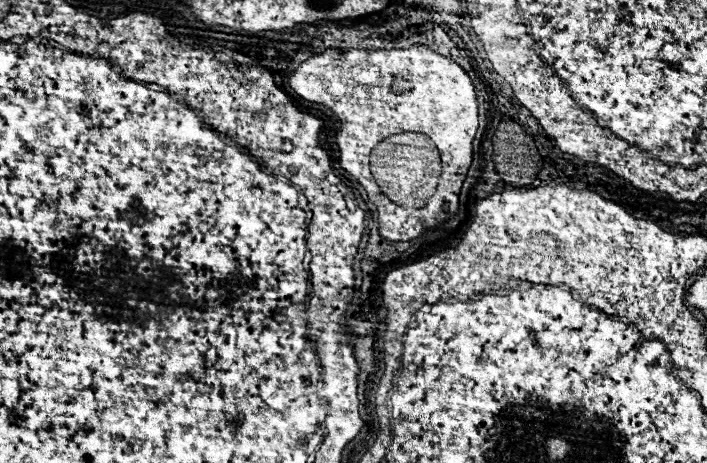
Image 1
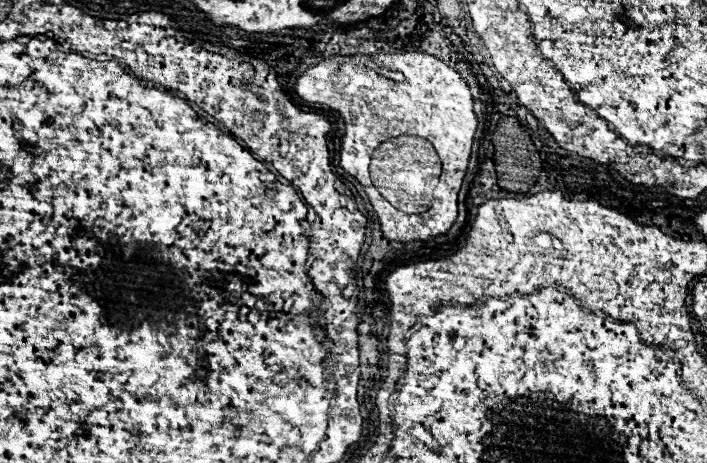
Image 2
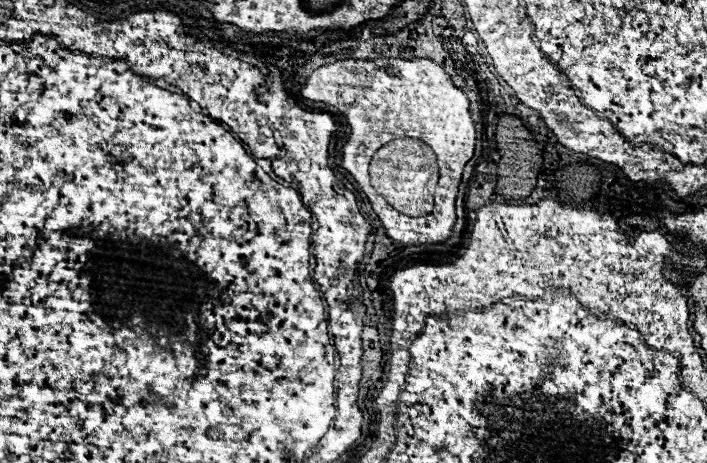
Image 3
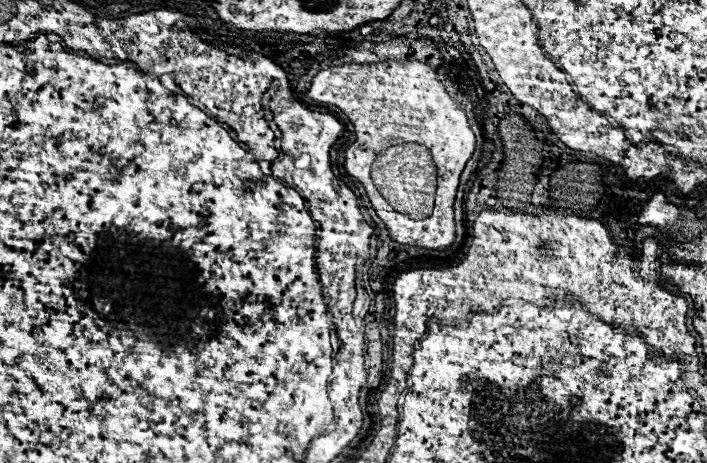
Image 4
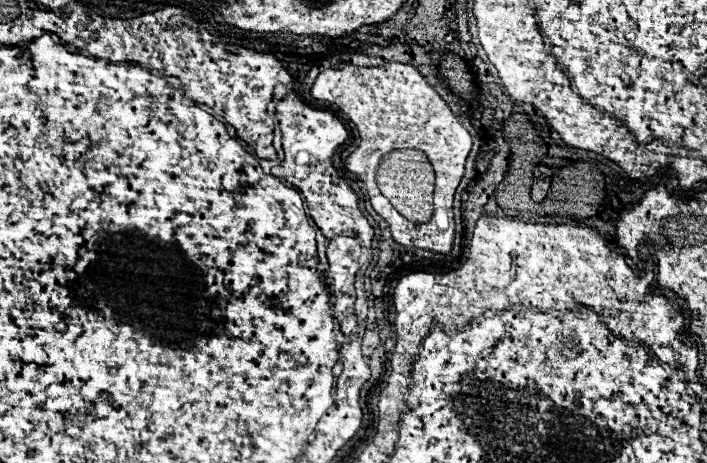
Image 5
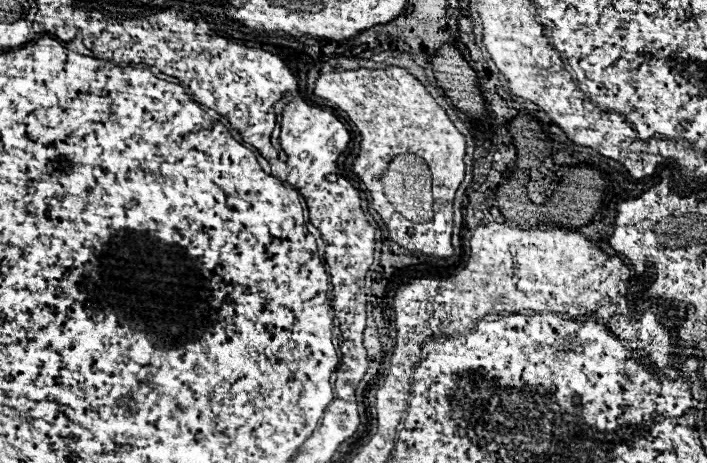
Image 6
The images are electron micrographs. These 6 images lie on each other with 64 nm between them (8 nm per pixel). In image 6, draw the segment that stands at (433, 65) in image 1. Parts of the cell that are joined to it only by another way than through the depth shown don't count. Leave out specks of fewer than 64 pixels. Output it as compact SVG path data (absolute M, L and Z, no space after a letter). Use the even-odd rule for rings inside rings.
M388 66L386 70L340 70L322 74L316 80L314 94L318 98L338 104L360 130L360 154L352 164L354 174L366 184L372 194L372 206L382 216L390 238L406 250L418 250L426 256L448 258L452 256L452 202L458 186L464 180L464 154L466 140L456 130L446 112L434 102L426 88L408 70ZM414 154L426 160L432 172L434 192L434 218L426 224L412 224L394 210L388 202L382 186L382 172L388 168L394 156Z

